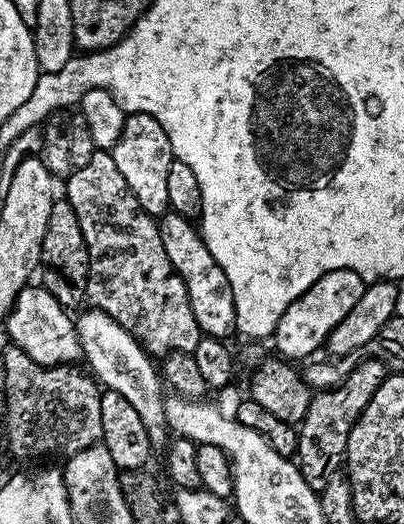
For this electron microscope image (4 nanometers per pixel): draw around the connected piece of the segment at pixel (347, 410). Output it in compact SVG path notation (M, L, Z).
M362 358L355 368L353 365L347 371L340 386L324 388L311 395L308 414L298 428L296 463L304 474L304 482L308 482L314 492L321 494L324 486L328 486L328 482L332 482L332 478L339 475L348 446L348 434L352 434L352 426L360 418L364 406L372 402L372 394L376 394L387 375L388 370L381 362Z

